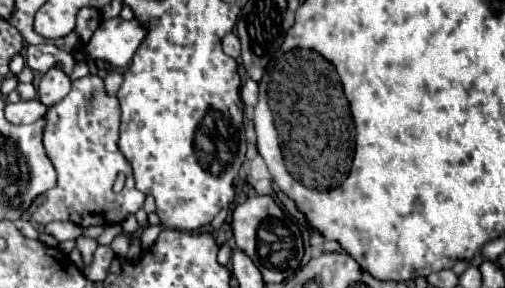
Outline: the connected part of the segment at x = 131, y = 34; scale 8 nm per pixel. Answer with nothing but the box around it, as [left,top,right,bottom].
[84,19,148,67]

